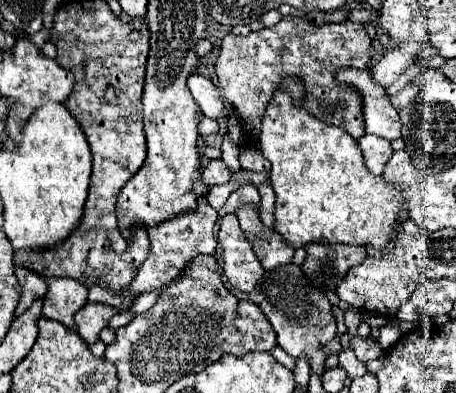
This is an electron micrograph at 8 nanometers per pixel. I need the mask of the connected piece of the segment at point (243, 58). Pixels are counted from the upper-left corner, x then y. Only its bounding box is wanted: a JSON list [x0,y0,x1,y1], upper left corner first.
[214,16,374,148]

